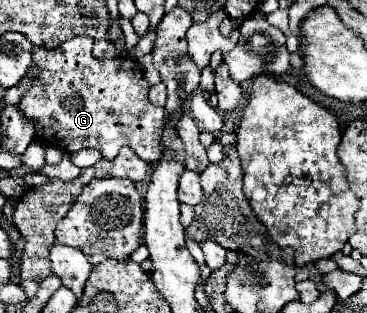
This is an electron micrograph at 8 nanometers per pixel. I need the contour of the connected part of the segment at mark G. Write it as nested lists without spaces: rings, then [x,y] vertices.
[[[75,36],[55,50],[33,48],[31,68],[37,70],[37,76],[33,80],[33,86],[21,96],[17,106],[21,114],[35,124],[35,140],[43,146],[53,146],[69,154],[83,148],[97,148],[107,160],[113,160],[119,154],[121,146],[129,146],[139,158],[147,162],[159,161],[163,155],[161,137],[165,112],[163,108],[155,108],[149,102],[149,82],[143,78],[141,66],[131,56],[97,60],[91,50],[93,38],[87,36]]]

